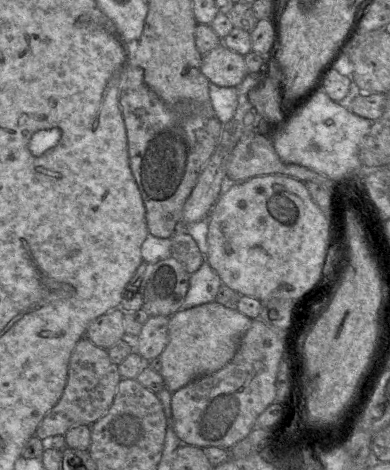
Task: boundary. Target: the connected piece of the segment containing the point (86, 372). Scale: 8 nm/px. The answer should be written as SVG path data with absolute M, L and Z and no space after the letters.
M87 337L81 338L69 360L68 377L63 393L40 422L35 436L43 440L50 436L64 435L76 425L91 426L108 412L120 380L118 365L111 361L106 349L96 346Z

